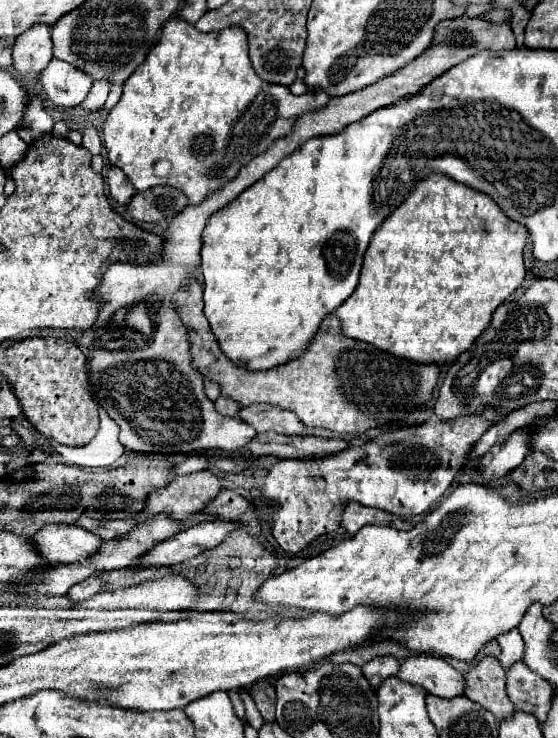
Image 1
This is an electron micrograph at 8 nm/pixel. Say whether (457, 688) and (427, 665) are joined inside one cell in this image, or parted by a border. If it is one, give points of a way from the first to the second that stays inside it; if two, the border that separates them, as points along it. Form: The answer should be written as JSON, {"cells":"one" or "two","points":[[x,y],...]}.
{"cells":"one","points":[[443,678]]}

